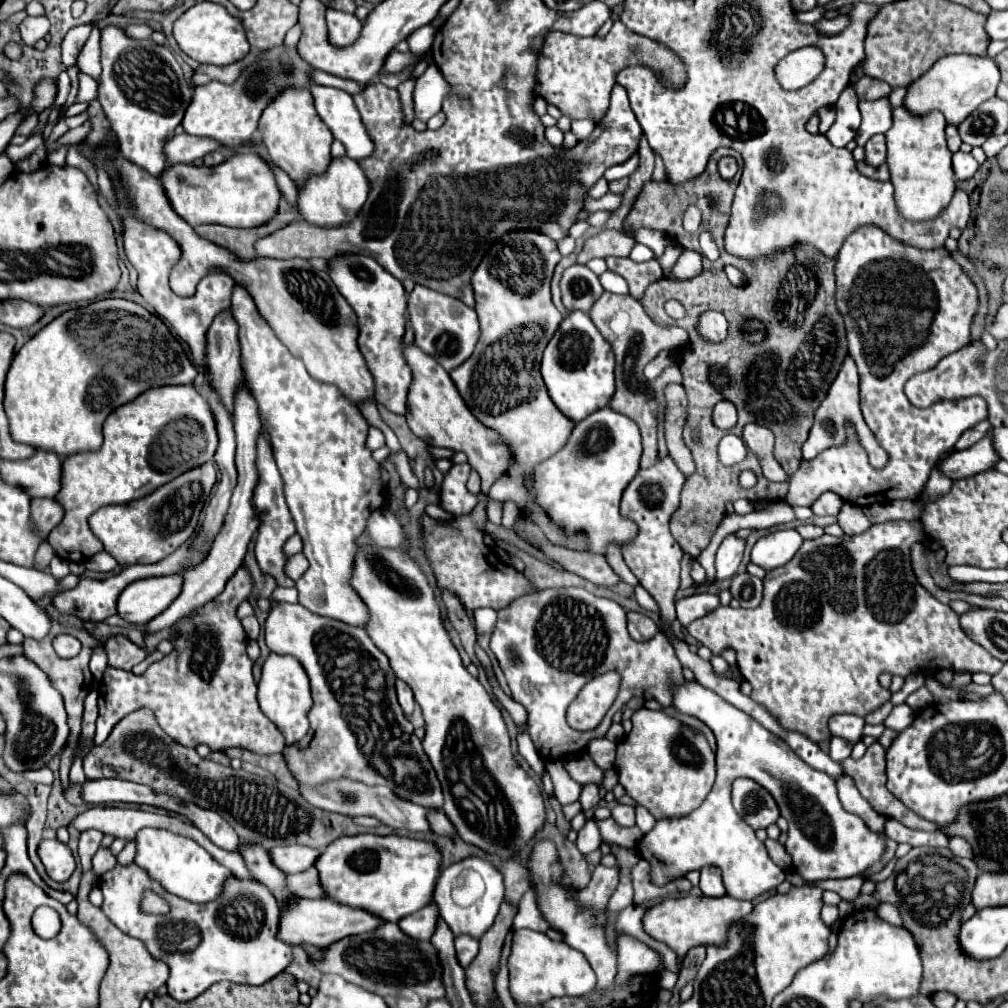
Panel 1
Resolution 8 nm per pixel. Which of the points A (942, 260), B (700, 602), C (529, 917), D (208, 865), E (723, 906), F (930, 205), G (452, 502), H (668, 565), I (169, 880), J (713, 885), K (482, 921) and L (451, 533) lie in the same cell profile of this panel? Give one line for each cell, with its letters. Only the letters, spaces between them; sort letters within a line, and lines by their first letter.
A
B
C
D I
E
F
G
H
J
K
L

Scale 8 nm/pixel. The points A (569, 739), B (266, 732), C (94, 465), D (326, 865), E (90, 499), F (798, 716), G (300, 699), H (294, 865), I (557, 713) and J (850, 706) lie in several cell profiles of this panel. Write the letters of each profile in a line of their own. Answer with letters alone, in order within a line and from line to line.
A I
B
C E
D
F J
G
H

